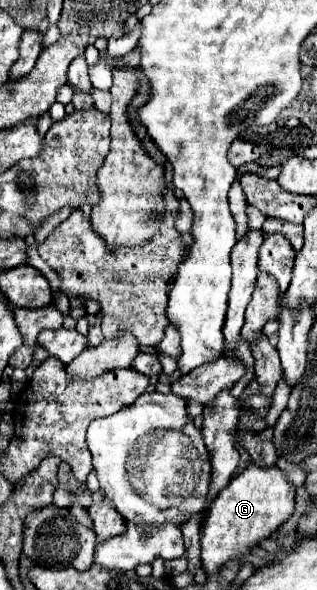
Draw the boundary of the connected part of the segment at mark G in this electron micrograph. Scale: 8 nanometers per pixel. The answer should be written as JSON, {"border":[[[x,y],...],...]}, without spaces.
{"border":[[[250,462],[230,484],[216,496],[212,508],[206,510],[202,522],[202,568],[206,574],[214,574],[228,558],[242,558],[250,546],[256,546],[262,538],[286,522],[294,512],[296,486],[286,480],[286,472],[278,466],[262,466]]]}

